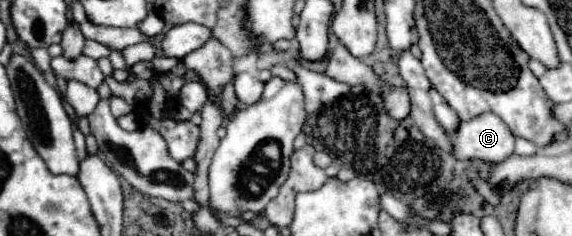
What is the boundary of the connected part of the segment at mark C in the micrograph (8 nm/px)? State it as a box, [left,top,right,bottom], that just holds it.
[455,113,515,163]

